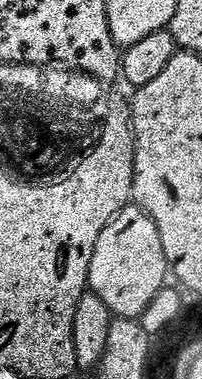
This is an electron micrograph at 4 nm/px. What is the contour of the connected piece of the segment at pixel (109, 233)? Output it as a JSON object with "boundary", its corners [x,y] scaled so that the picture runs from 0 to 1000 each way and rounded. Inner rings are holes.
{"boundary":[[[624,546],[490,620],[470,673],[450,673],[436,760],[525,802],[564,839],[693,842],[748,789],[822,760],[817,728],[842,728],[837,686],[787,631],[787,599],[673,546]]]}

